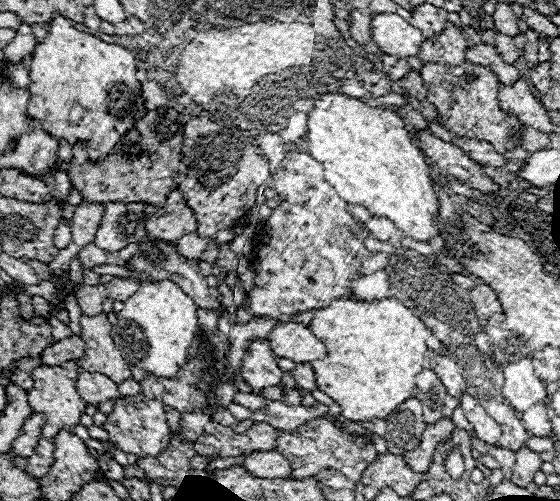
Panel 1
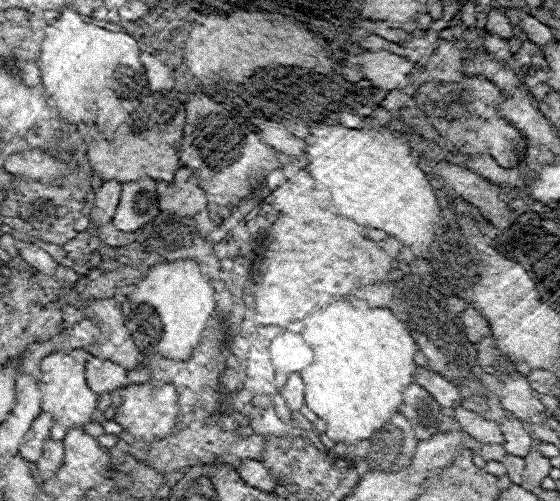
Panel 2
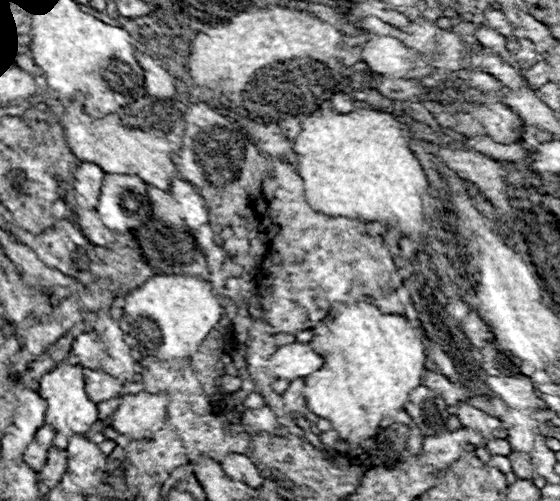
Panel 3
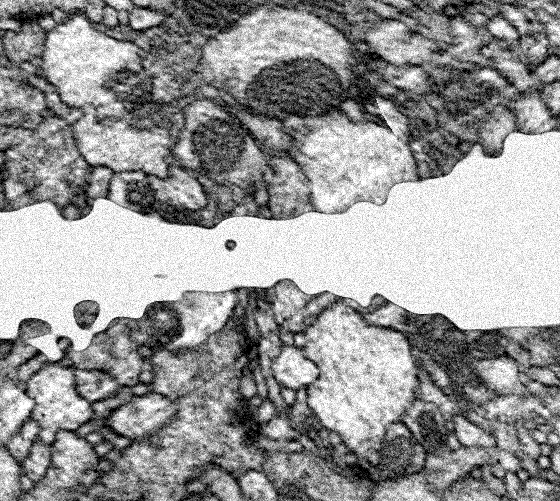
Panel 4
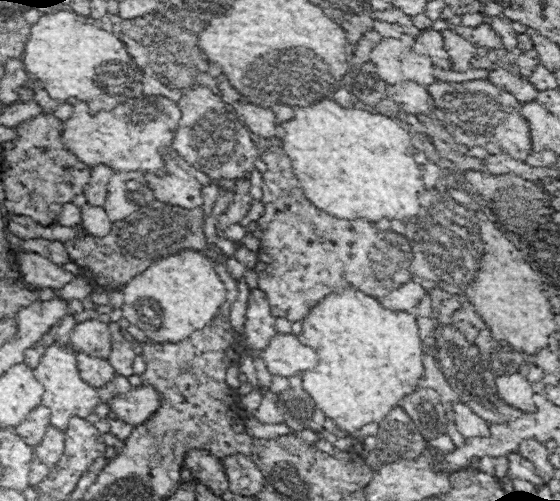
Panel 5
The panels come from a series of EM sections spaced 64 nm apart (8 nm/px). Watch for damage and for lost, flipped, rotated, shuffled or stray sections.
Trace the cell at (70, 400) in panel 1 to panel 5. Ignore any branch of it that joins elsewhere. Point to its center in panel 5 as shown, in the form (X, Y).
(66, 394)

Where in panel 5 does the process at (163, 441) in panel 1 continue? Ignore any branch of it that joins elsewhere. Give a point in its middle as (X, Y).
(137, 407)

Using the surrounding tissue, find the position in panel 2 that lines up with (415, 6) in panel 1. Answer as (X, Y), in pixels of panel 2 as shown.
(403, 36)

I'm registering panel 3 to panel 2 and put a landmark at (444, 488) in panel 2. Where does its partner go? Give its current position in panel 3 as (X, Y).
(449, 483)

